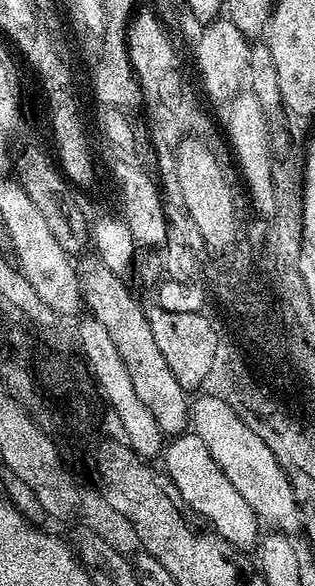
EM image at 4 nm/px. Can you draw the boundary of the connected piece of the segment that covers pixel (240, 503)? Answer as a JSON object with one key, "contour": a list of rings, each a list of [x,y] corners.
{"contour":[[[193,431],[175,436],[165,446],[165,457],[164,472],[172,479],[176,491],[180,491],[180,495],[188,503],[190,510],[197,513],[209,528],[220,534],[235,549],[253,550],[260,540],[260,532],[258,533],[260,518],[252,511],[252,507],[248,507],[244,495],[240,495],[240,491],[236,491],[236,487],[228,483],[228,475],[224,475],[216,459],[208,455],[208,447],[204,447],[202,440]]]}

